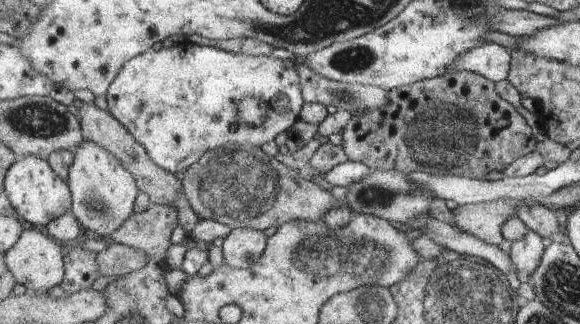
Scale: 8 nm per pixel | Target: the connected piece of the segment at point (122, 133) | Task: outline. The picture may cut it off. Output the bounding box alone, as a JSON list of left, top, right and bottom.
[77,104,201,236]

